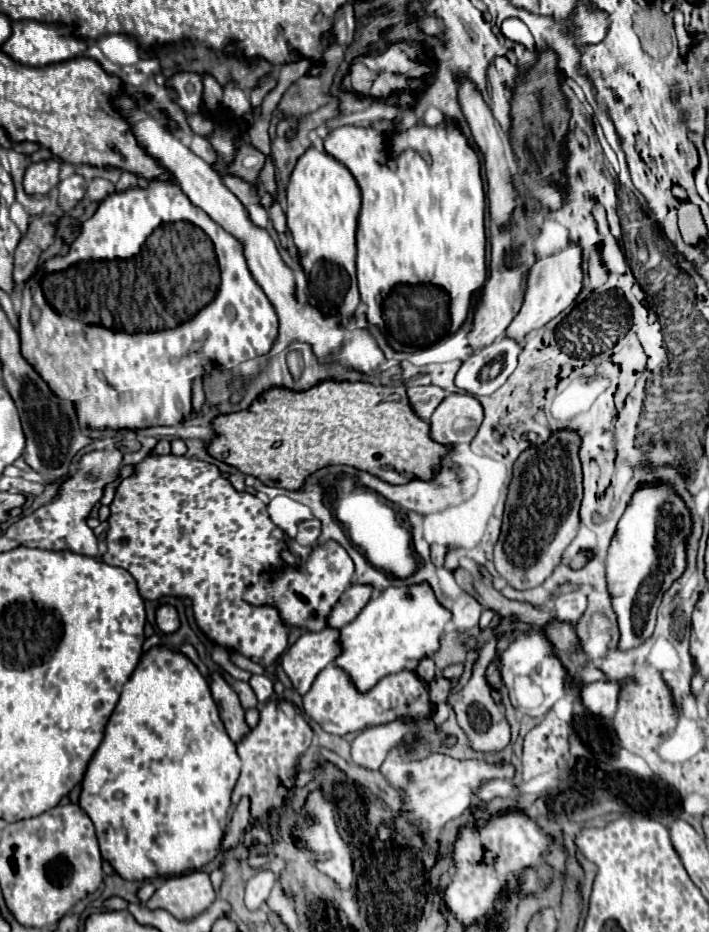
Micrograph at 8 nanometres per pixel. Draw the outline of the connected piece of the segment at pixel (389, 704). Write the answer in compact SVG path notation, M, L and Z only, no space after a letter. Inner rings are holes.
M328 665L316 677L312 689L304 695L304 711L324 731L332 735L346 735L346 733L364 731L368 727L388 725L392 721L406 721L406 723L428 721L434 713L434 703L430 701L430 687L422 683L412 671L386 675L370 691L360 693L344 669L340 669L338 665ZM400 701L406 701L404 713L398 713Z

